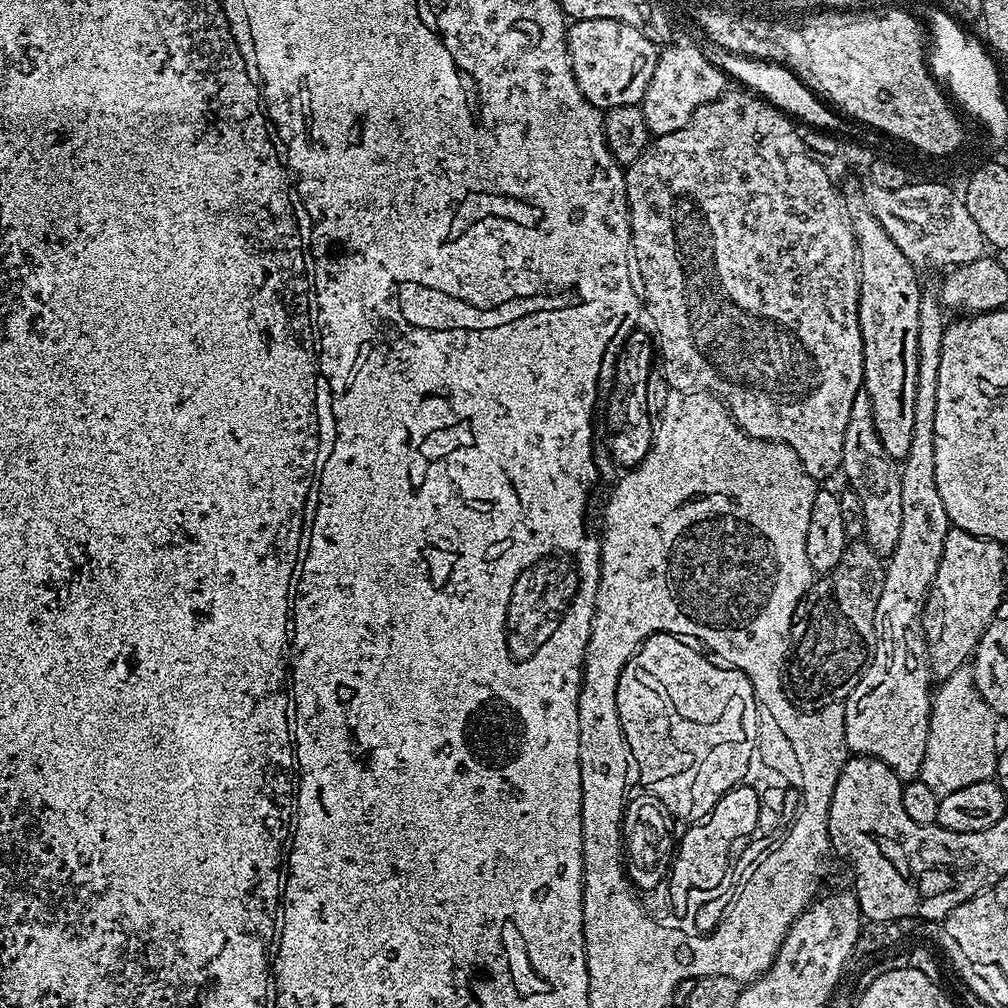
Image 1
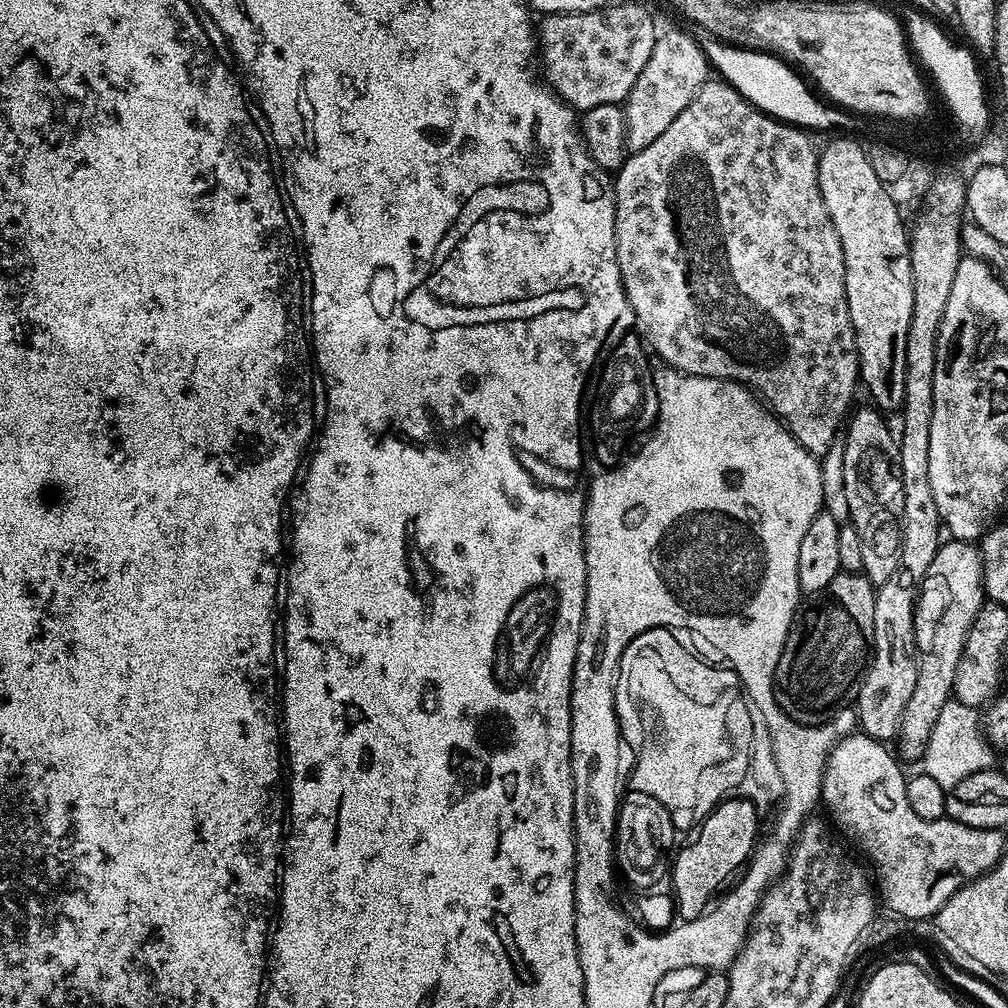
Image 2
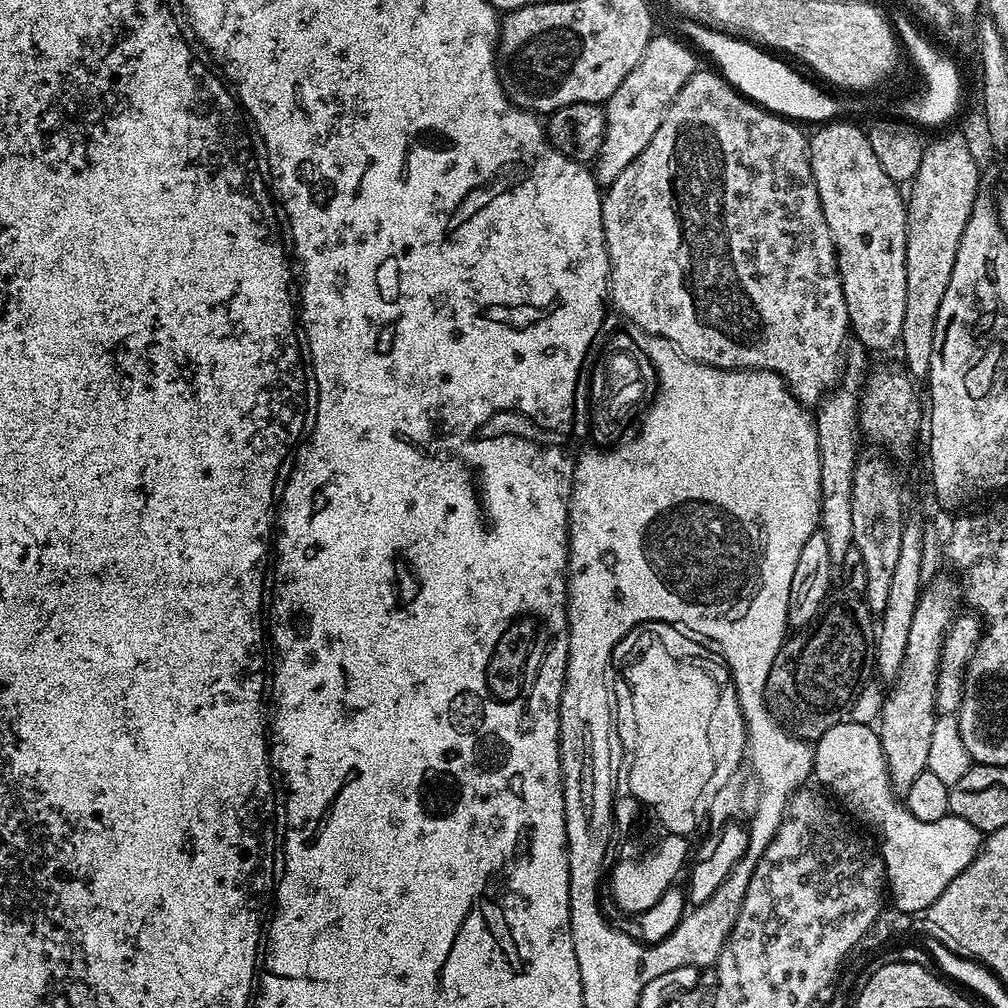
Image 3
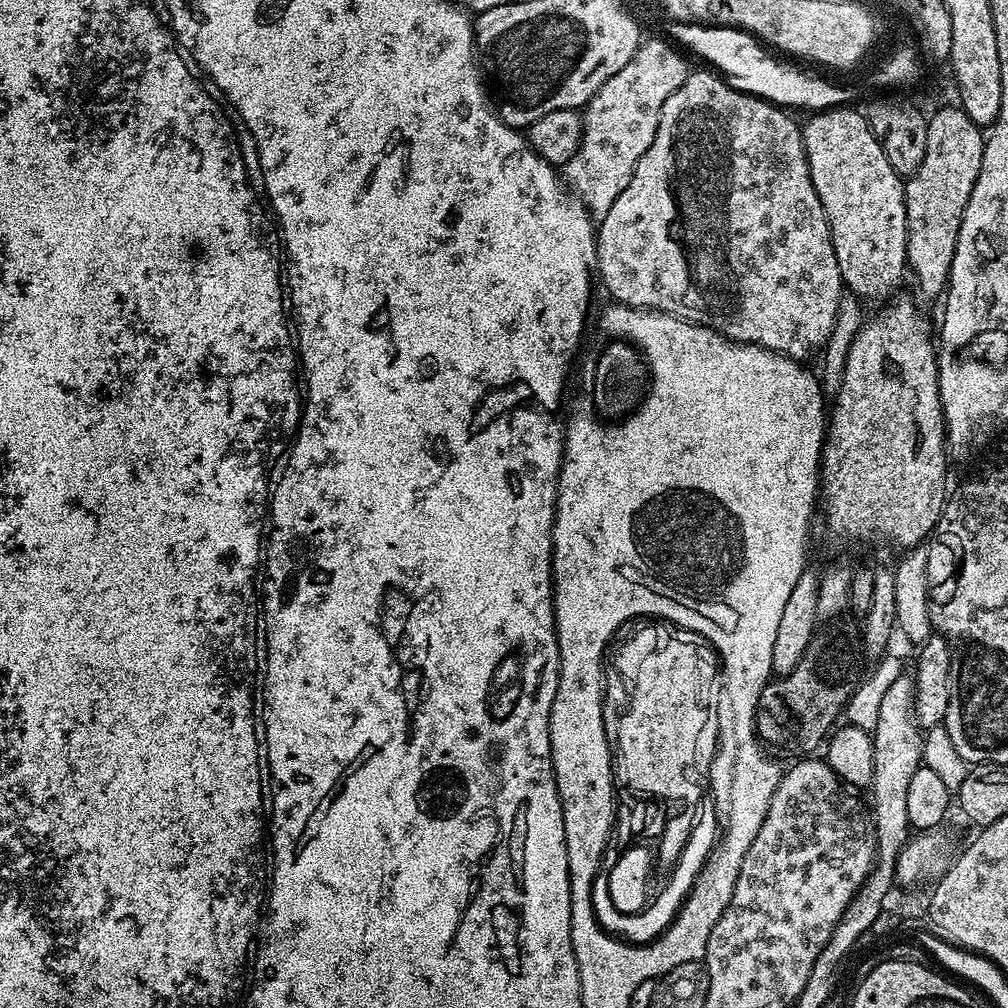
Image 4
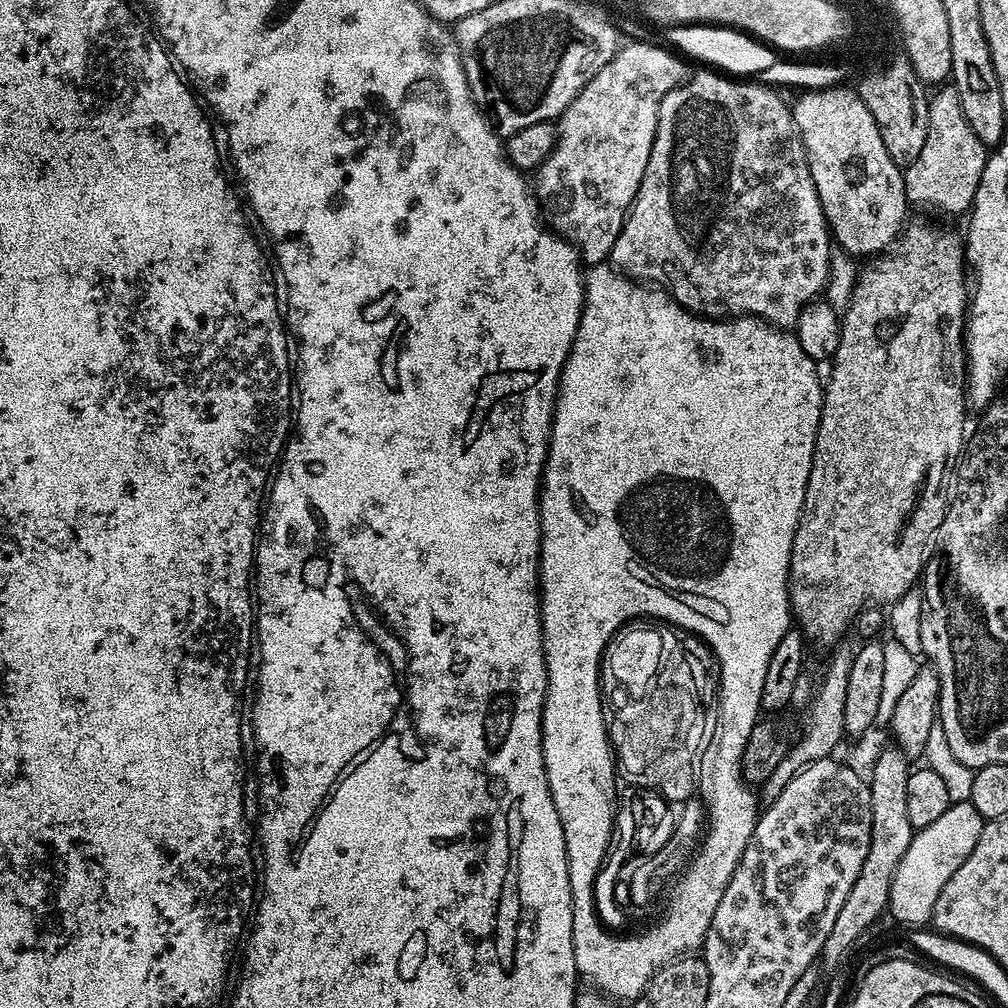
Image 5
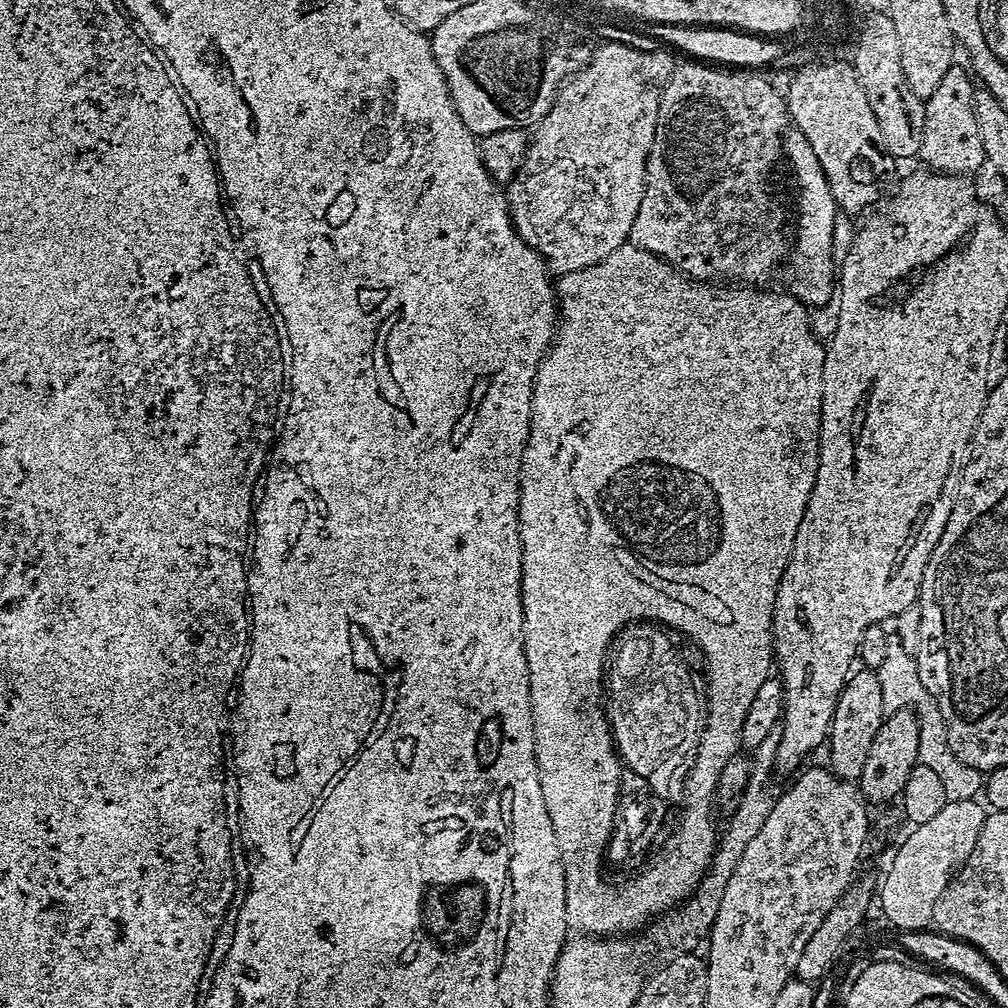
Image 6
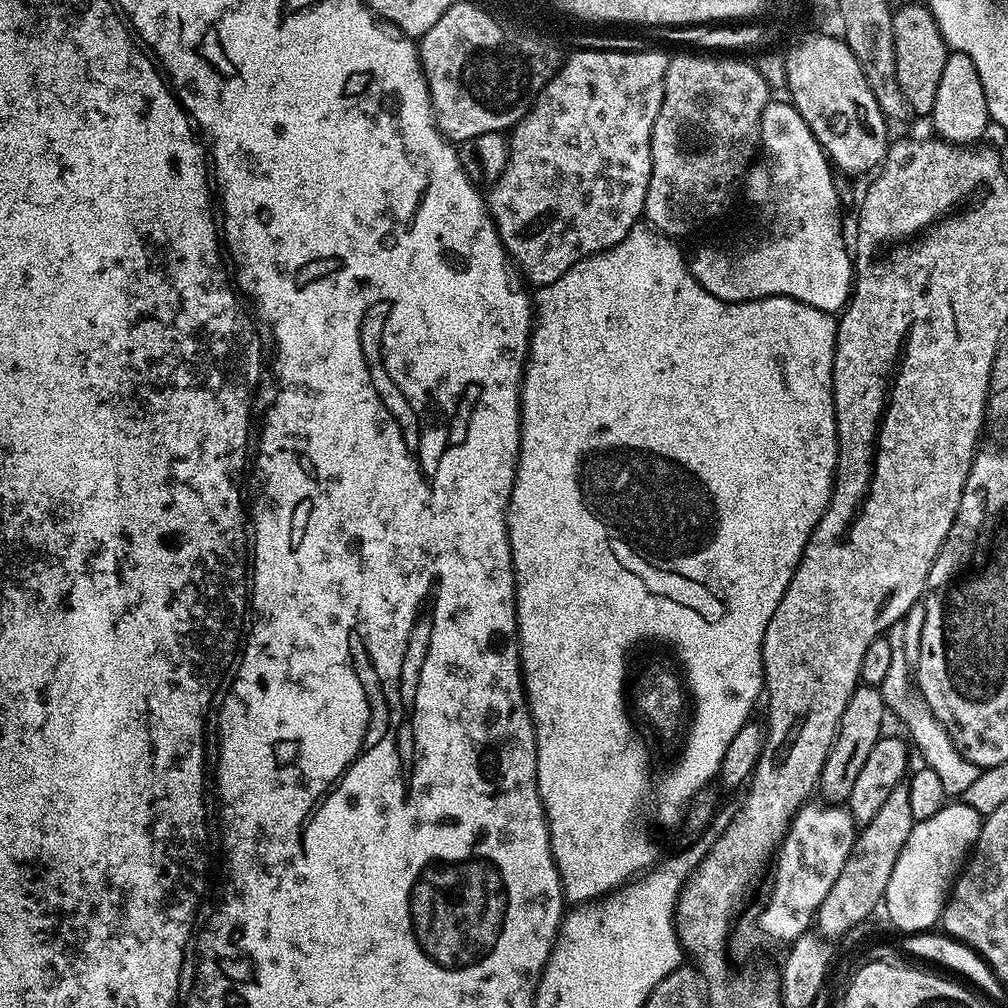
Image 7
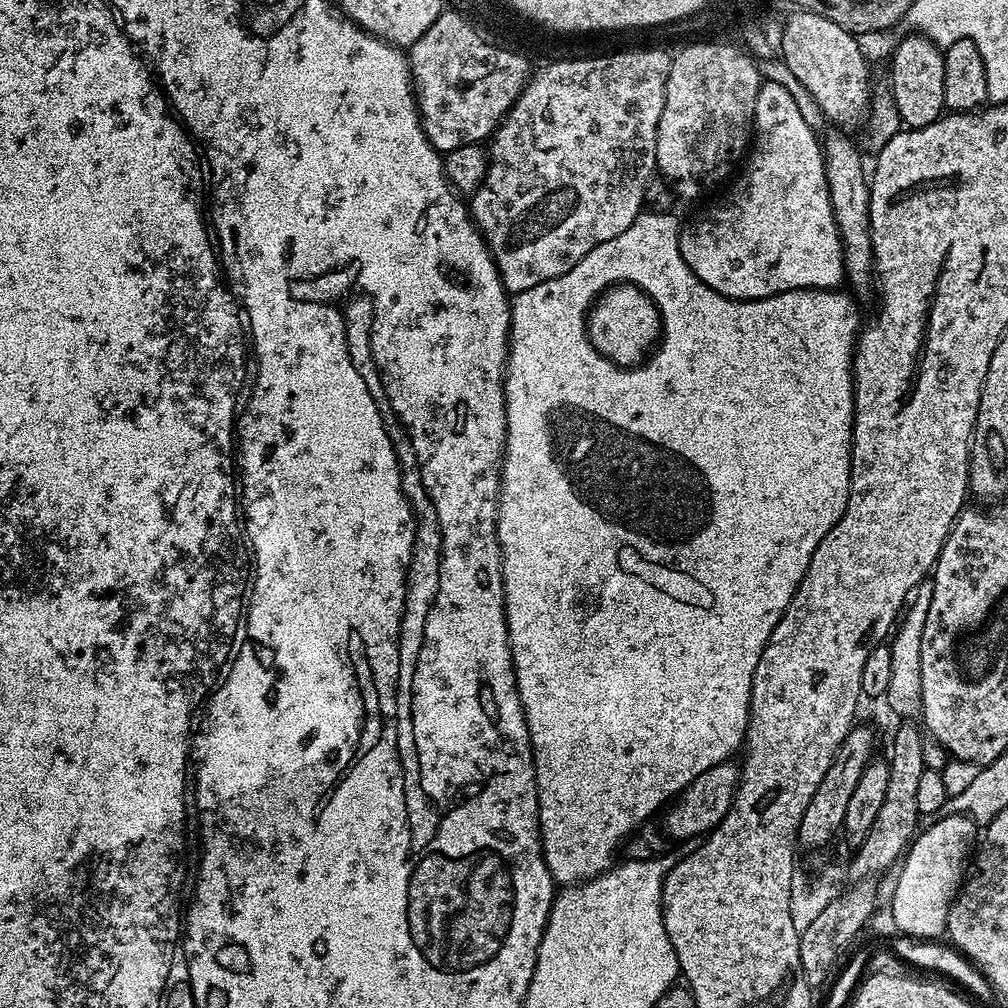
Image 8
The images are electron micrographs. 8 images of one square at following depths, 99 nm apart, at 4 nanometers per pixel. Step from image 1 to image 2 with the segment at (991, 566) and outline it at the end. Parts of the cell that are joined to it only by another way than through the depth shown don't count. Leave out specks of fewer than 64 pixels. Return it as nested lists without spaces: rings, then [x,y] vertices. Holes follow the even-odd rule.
[[[945,539],[941,543],[938,554],[934,554],[934,562],[930,562],[930,570],[926,570],[926,578],[920,584],[920,595],[916,597],[916,613],[914,614],[914,638],[916,639],[916,681],[914,694],[910,694],[910,702],[906,702],[904,713],[900,719],[898,733],[898,756],[901,761],[923,761],[924,751],[930,742],[930,730],[934,730],[934,722],[945,715],[944,707],[953,699],[952,687],[958,674],[958,662],[964,653],[966,638],[974,626],[974,618],[978,610],[986,602],[984,594],[984,559],[980,557],[979,547],[967,540]]]

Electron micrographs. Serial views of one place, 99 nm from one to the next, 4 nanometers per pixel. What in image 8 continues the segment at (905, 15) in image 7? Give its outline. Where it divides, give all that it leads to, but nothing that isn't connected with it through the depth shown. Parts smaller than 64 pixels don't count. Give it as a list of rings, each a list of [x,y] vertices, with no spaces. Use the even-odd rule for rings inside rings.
[[[908,34],[892,56],[892,93],[890,99],[896,105],[901,125],[909,129],[930,126],[945,115],[944,89],[946,79],[944,54],[929,36]]]

